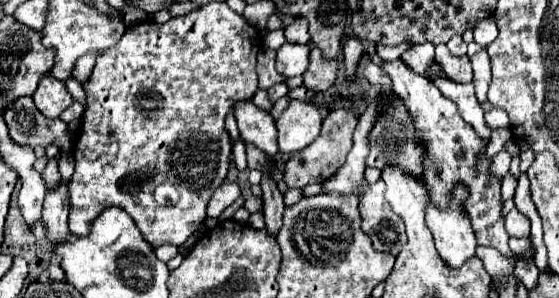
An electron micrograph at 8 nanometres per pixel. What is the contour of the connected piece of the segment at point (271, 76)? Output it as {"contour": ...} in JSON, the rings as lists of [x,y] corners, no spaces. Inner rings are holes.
{"contour":[[[262,48],[258,54],[258,86],[260,90],[268,90],[274,84],[286,84],[286,78],[274,68],[276,52],[270,48]]]}

